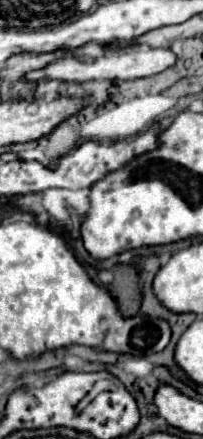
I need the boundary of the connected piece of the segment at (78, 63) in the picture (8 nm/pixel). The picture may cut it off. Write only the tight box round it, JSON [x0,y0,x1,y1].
[23,46,177,82]

